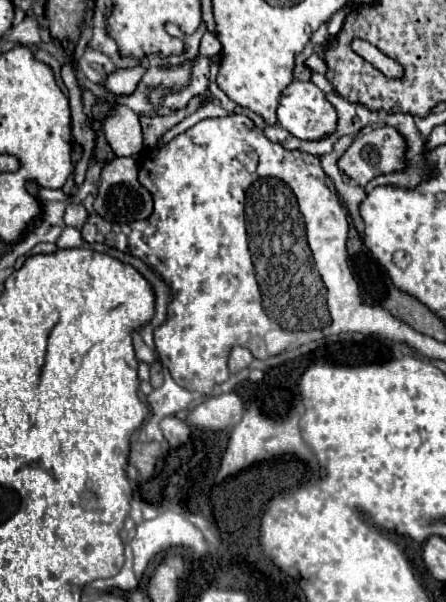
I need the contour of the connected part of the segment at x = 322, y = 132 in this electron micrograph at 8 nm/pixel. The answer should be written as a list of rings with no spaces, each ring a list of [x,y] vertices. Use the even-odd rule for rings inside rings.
[[[291,82],[291,86],[287,86],[279,98],[279,108],[277,108],[277,120],[279,124],[289,130],[293,136],[301,138],[301,140],[317,140],[323,138],[331,132],[335,132],[335,122],[337,122],[337,114],[333,110],[333,106],[325,100],[323,92],[313,84],[313,82]]]

